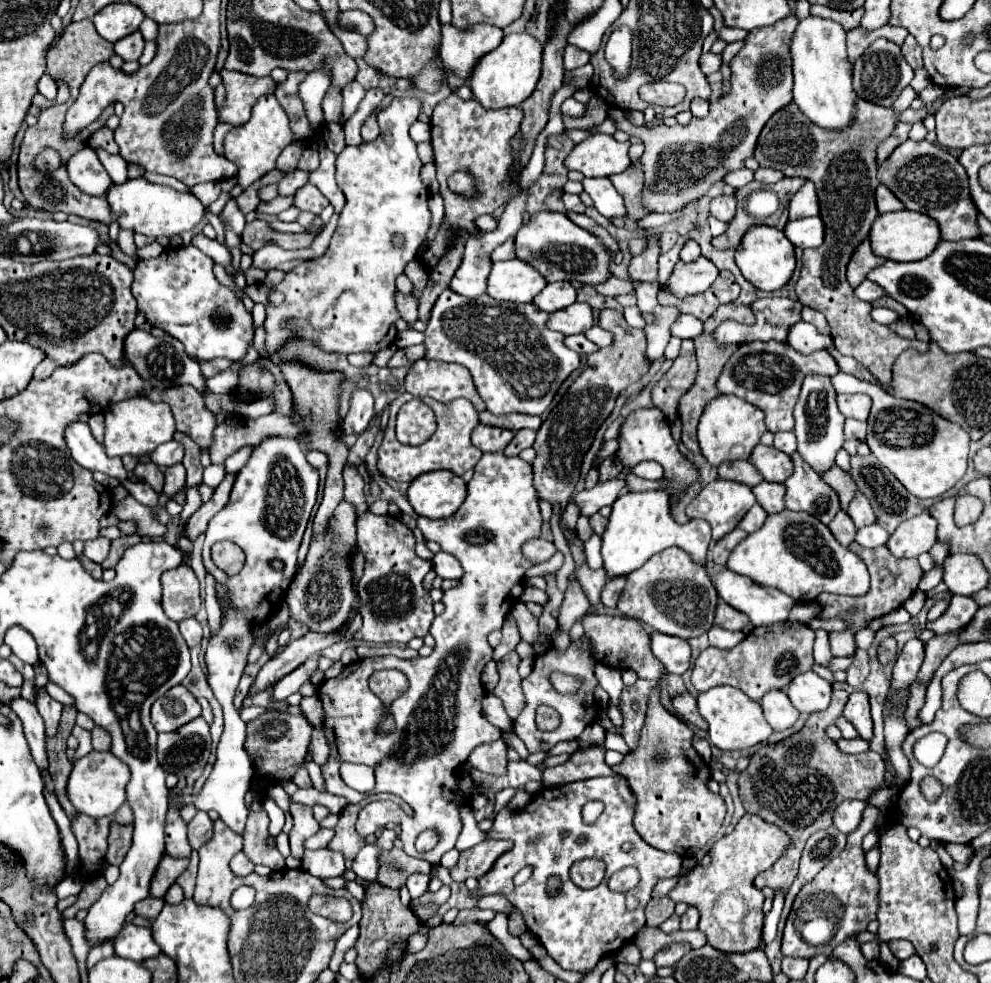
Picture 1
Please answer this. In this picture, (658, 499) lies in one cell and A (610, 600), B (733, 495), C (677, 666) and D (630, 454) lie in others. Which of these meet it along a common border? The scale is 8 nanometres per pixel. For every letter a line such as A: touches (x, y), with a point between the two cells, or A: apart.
A: touches (617, 576)
B: touches (708, 524)
C: apart
D: touches (654, 489)

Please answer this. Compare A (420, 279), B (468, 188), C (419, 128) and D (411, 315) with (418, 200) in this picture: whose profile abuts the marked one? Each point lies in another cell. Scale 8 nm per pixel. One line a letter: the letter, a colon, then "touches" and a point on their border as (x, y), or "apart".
A: touches (408, 263)
B: apart
C: touches (409, 130)
D: touches (396, 305)

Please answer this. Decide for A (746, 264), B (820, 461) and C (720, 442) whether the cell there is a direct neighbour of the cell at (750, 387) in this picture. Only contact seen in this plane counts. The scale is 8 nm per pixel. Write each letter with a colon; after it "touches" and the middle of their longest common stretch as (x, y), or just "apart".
A: apart
B: touches (799, 392)
C: touches (749, 403)

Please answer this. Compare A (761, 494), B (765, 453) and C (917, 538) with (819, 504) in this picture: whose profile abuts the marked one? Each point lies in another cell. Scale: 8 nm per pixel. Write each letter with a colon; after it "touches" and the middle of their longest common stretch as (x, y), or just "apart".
A: touches (784, 495)
B: touches (793, 468)
C: apart

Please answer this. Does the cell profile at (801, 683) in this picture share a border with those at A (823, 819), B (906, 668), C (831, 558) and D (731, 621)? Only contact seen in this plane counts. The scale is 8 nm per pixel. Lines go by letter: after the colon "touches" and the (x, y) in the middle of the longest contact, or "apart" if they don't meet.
A: touches (826, 707)
B: apart
C: apart
D: apart

